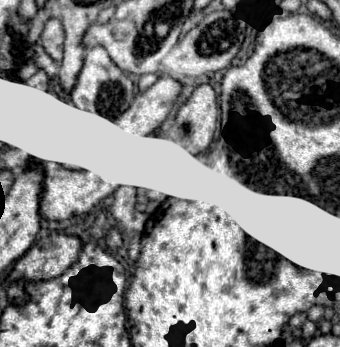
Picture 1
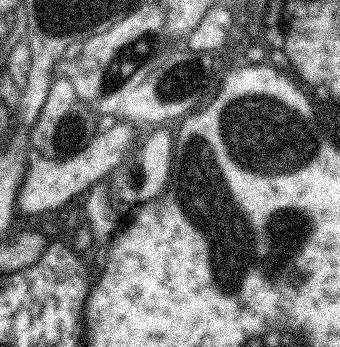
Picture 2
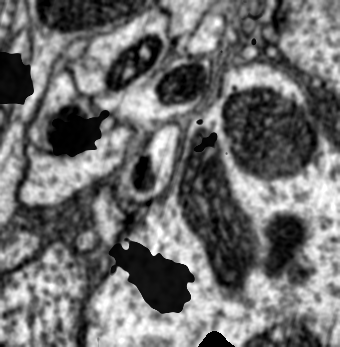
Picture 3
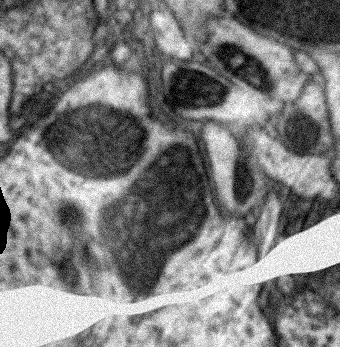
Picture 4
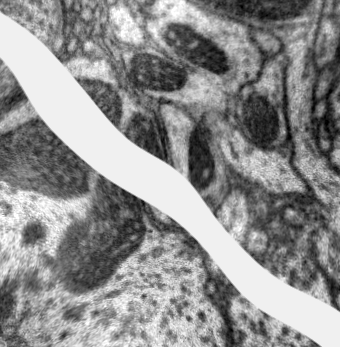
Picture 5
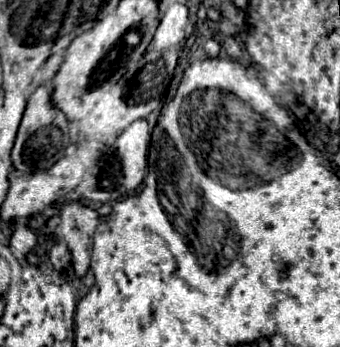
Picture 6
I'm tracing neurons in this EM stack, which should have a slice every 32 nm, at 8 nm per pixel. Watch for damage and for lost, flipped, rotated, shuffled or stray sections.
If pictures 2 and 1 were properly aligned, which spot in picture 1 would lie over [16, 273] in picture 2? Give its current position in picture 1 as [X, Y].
[49, 279]

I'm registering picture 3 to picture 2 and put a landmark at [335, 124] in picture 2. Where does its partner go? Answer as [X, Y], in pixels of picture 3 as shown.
[330, 116]

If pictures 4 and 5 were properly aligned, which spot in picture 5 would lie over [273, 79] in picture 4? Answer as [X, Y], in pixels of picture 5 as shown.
[231, 61]

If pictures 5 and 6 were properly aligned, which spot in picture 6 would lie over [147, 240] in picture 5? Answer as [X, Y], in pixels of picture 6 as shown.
[155, 212]

